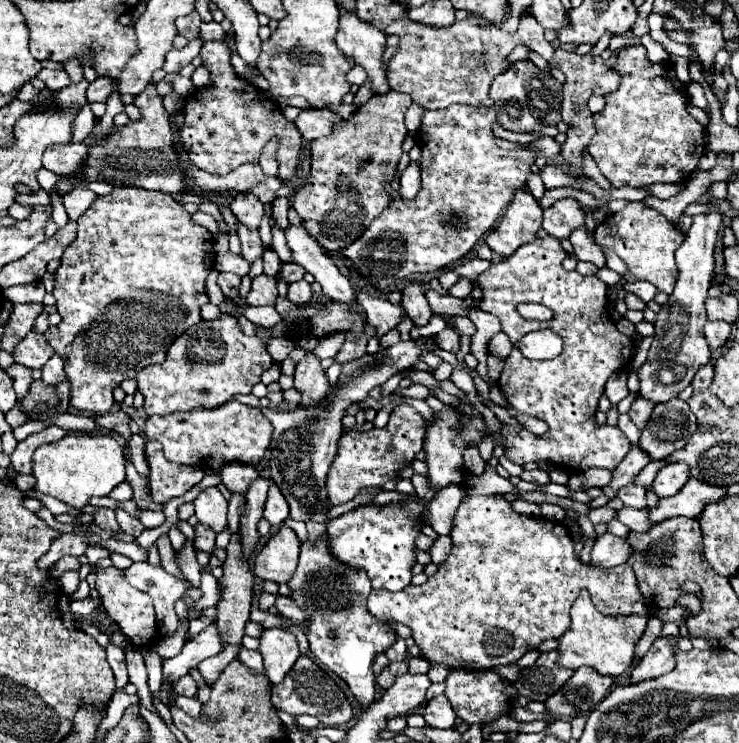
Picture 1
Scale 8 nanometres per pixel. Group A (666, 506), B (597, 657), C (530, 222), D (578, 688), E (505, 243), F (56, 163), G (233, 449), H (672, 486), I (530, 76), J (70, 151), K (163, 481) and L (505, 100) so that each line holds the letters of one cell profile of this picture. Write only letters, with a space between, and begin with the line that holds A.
A
B
C E
D
F J
G
H
I L
K

